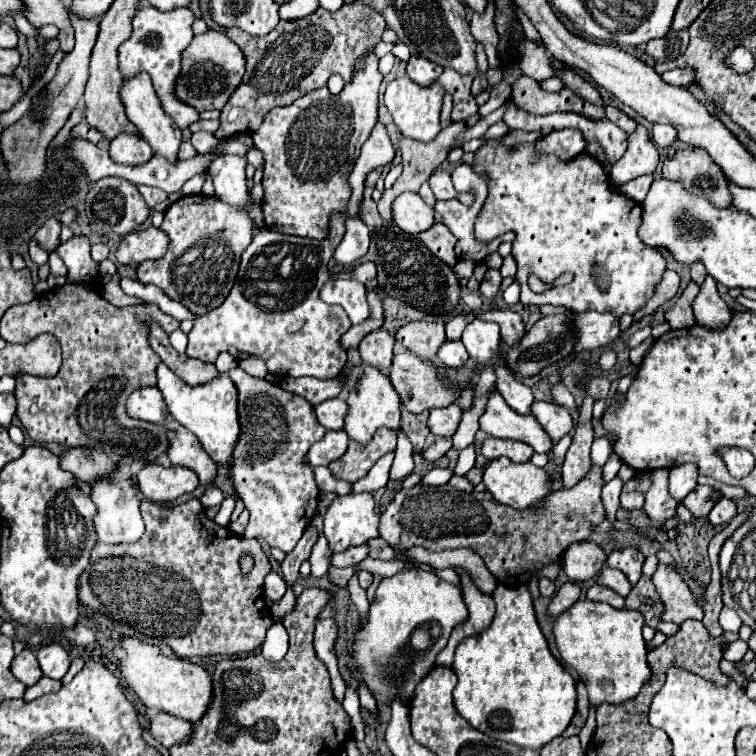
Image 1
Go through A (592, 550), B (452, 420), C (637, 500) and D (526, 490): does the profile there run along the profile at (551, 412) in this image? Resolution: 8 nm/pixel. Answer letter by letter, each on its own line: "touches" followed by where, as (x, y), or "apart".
A: apart
B: apart
C: apart
D: apart

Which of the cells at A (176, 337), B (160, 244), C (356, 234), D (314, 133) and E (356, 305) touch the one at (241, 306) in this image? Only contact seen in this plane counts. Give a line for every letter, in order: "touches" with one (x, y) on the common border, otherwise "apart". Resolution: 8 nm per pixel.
A: touches (187, 342)
B: apart
C: touches (344, 233)
D: touches (337, 212)
E: touches (333, 304)

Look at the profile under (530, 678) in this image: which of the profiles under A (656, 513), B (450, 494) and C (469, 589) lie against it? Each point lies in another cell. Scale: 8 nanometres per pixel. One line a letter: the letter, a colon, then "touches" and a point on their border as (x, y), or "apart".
A: apart
B: touches (512, 586)
C: touches (478, 633)

